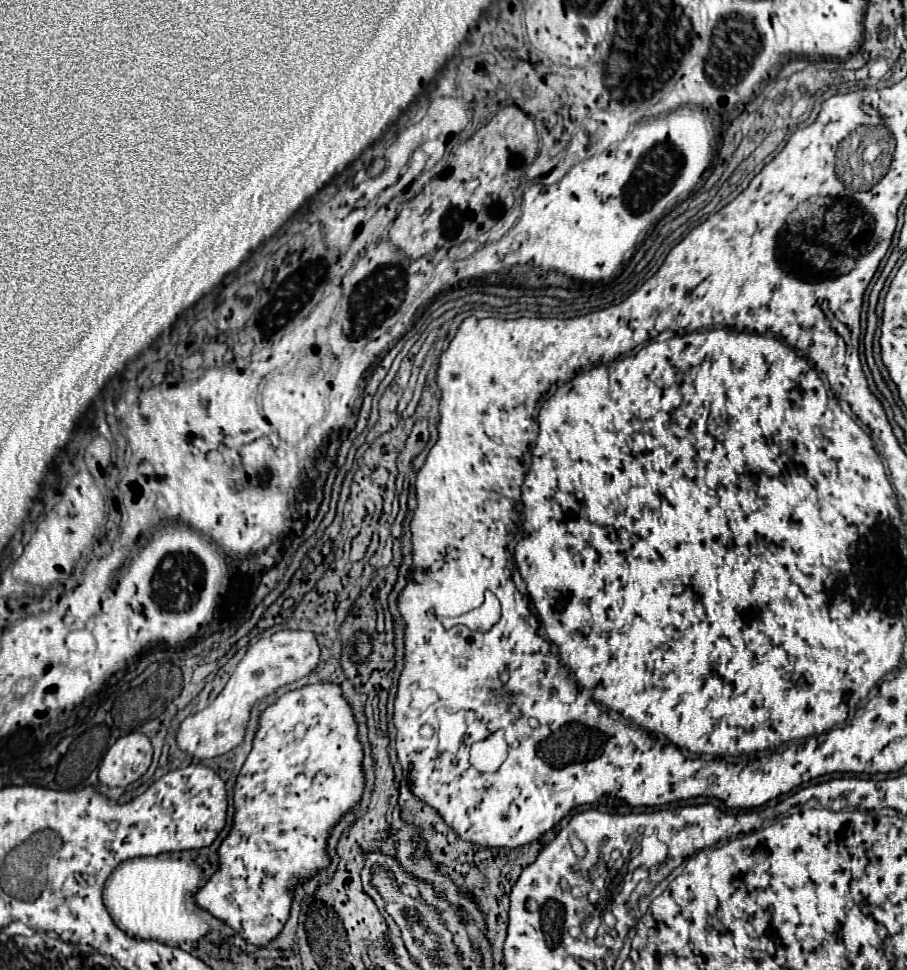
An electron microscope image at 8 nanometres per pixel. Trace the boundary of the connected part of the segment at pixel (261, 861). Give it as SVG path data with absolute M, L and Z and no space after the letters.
M318 682L318 684L310 684L310 686L304 686L304 688L298 688L298 690L290 690L286 692L284 696L280 696L272 706L268 706L264 710L264 714L260 716L260 728L258 728L258 734L254 738L254 746L252 746L252 752L248 754L242 770L238 772L236 776L236 784L234 784L234 804L240 804L236 806L234 810L234 826L230 828L230 834L222 840L220 848L218 848L218 860L220 860L220 868L212 874L212 878L194 894L194 902L204 908L206 912L210 912L214 918L222 920L224 924L228 924L234 932L238 932L240 936L244 936L246 942L254 944L254 946L266 946L270 940L274 940L288 916L290 916L290 906L292 906L292 898L294 898L294 888L304 884L310 876L316 876L318 872L322 872L324 868L330 866L330 858L328 858L328 838L330 838L330 832L332 832L332 826L338 824L338 820L348 814L362 798L362 792L364 792L364 784L366 784L366 776L364 776L364 770L362 770L362 758L364 758L364 752L362 752L362 744L358 740L358 724L356 724L356 718L354 718L354 712L352 712L352 706L348 704L348 700L342 696L342 688L338 684L332 684L332 682Z

